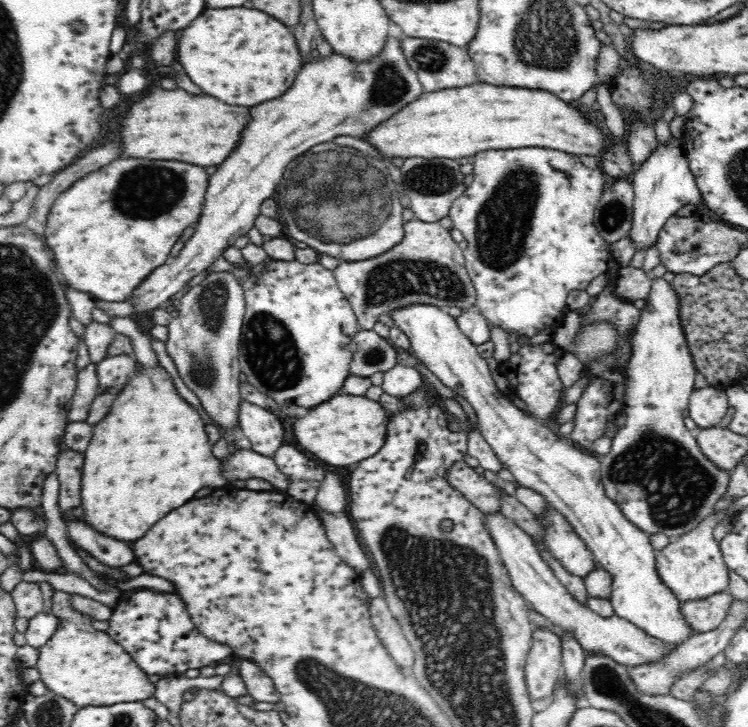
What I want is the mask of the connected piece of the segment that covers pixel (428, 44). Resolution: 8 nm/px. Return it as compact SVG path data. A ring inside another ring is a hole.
M405 37L400 41L404 56L411 69L417 74L424 92L442 89L458 89L478 82L476 67L466 47L426 38Z

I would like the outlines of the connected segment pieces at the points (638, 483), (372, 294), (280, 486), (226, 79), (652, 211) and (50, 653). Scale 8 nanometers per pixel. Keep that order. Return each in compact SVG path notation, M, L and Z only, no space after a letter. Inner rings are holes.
M657 277L652 280L651 291L648 298L645 298L645 306L640 312L640 320L636 324L636 331L631 337L631 357L628 360L626 368L623 370L628 382L626 382L626 394L624 394L623 414L626 415L625 425L623 429L617 431L615 436L611 438L612 449L606 456L599 456L601 465L601 482L604 486L605 493L608 498L611 498L621 509L624 517L632 522L633 526L640 528L646 534L654 534L662 532L666 536L675 539L681 535L688 534L693 528L698 527L700 522L703 522L715 510L714 504L723 498L727 492L732 473L728 470L718 469L704 452L699 448L695 432L688 430L684 425L684 410L688 409L690 394L692 394L694 376L696 376L697 368L695 367L684 331L682 331L682 323L680 323L680 299L678 293L674 291L671 283L664 277Z
M409 214L401 244L368 260L340 260L333 275L364 330L373 330L382 314L389 316L393 310L409 304L429 304L445 310L460 308L464 312L477 305L476 289L464 265L463 245L454 242L450 231L438 221L422 222Z
M236 450L231 452L229 458L221 461L223 476L230 484L236 480L248 480L250 478L267 481L276 487L276 492L287 493L289 477L280 472L274 458L263 456L252 450Z
M252 8L204 10L204 14L198 16L182 32L178 40L178 56L180 56L178 62L184 66L186 74L192 78L194 84L198 84L206 94L232 106L256 106L260 102L282 96L292 86L302 66L300 50L290 30L276 18Z
M672 138L668 144L658 143L649 157L632 172L629 181L632 182L634 189L634 200L632 202L632 228L628 235L631 236L637 250L648 249L656 244L666 220L672 214L676 214L682 206L692 204L697 210L704 204L679 139Z
M54 590L51 612L60 619L59 627L50 640L39 648L36 669L40 671L40 680L51 693L64 697L78 708L85 706L112 706L117 702L140 702L155 696L155 682L150 681L149 674L138 666L128 651L116 642L106 631L97 630L92 625L93 618L72 607L70 593Z

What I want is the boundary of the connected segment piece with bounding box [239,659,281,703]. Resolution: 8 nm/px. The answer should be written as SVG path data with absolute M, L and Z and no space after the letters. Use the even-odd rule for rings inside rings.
M241 659L239 675L250 694L258 702L278 702L281 700L274 681L250 659Z

